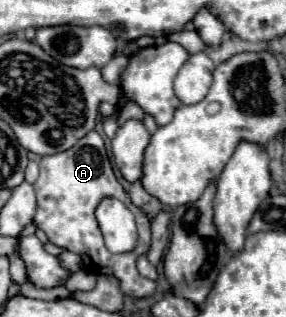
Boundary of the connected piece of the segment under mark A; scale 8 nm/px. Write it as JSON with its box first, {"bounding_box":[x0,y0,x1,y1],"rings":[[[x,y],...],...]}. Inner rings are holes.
{"bounding_box":[33,132,155,298],"rings":[[[89,132],[73,148],[53,154],[53,156],[43,156],[43,160],[39,162],[39,168],[41,168],[39,178],[33,184],[35,192],[37,192],[37,214],[33,220],[35,226],[41,228],[47,234],[49,242],[53,242],[55,246],[79,254],[83,258],[85,268],[91,270],[93,274],[111,274],[111,276],[119,278],[121,290],[127,296],[133,296],[133,298],[151,296],[155,292],[155,282],[139,276],[139,272],[135,268],[137,256],[145,254],[149,248],[149,240],[151,240],[149,220],[137,206],[131,204],[127,192],[117,182],[117,178],[111,170],[109,158],[105,154],[103,138],[97,132]],[[103,196],[113,196],[113,198],[121,200],[135,216],[139,240],[137,240],[137,246],[131,250],[131,254],[111,254],[103,246],[103,236],[97,228],[97,220],[93,214],[97,202]]]}

